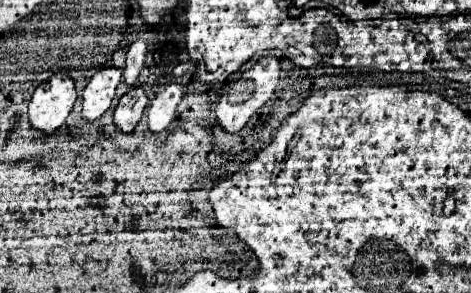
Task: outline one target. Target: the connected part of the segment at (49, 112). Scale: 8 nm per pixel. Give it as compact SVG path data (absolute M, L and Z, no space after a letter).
M65 71L53 73L53 77L41 83L29 101L29 121L43 133L53 133L63 125L75 105L75 83Z

